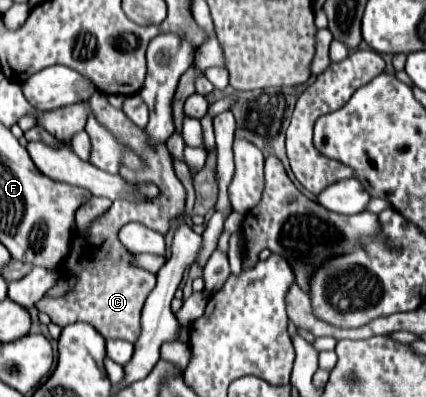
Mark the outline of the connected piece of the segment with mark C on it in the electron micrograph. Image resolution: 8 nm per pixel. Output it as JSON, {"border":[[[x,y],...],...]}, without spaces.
{"border":[[[95,92],[89,98],[89,104],[97,122],[105,126],[111,134],[115,134],[119,144],[129,146],[133,152],[143,156],[145,166],[141,170],[129,170],[127,166],[121,166],[119,174],[131,182],[155,182],[161,188],[161,196],[143,202],[115,200],[109,212],[91,224],[89,236],[77,234],[73,238],[71,252],[65,260],[65,270],[71,278],[77,280],[77,284],[73,286],[71,294],[63,298],[41,298],[41,302],[37,302],[37,308],[47,312],[51,322],[61,328],[73,322],[89,322],[103,338],[121,338],[127,342],[135,342],[135,338],[139,336],[141,308],[149,292],[155,288],[155,276],[131,266],[131,254],[117,240],[117,232],[127,222],[141,222],[165,234],[169,230],[169,222],[181,216],[185,210],[185,190],[173,172],[171,154],[167,146],[149,146],[145,132],[135,126],[121,110],[113,108],[103,92]]]}

